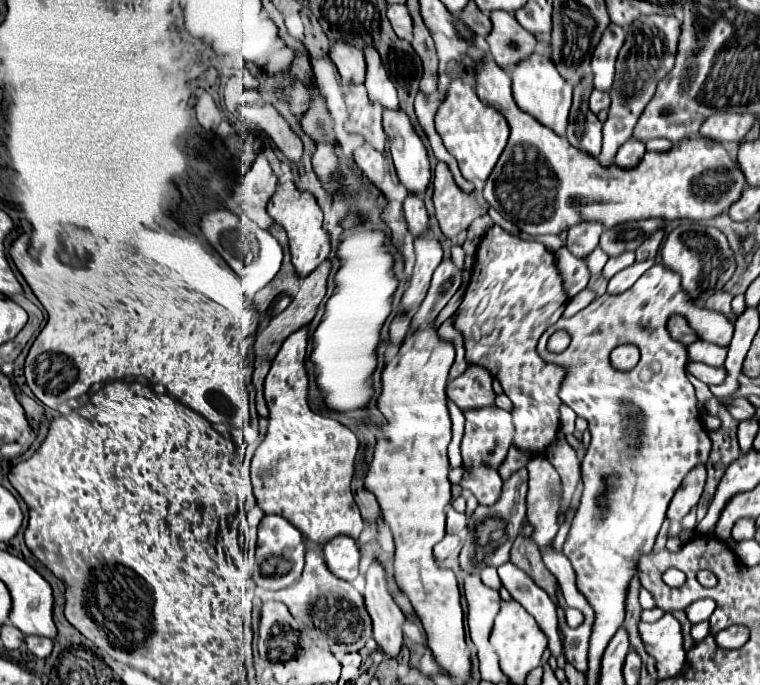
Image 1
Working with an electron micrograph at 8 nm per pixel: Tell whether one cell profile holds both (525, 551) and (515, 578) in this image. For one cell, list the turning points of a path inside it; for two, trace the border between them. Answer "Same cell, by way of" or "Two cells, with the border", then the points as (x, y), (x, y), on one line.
Two cells, with the border (510, 561), (518, 566), (520, 570), (526, 572), (557, 603)

